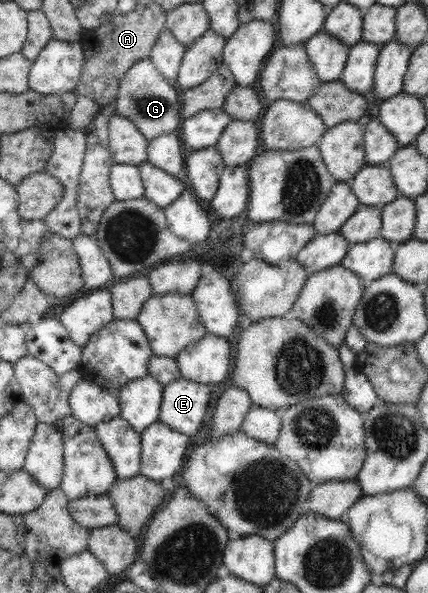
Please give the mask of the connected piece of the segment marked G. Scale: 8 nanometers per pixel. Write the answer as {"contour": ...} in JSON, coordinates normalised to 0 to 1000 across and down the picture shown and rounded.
{"contour":[[[348,96],[315,105],[287,126],[266,175],[269,187],[306,202],[346,238],[381,224],[416,223],[428,204],[423,162],[376,128]]]}

